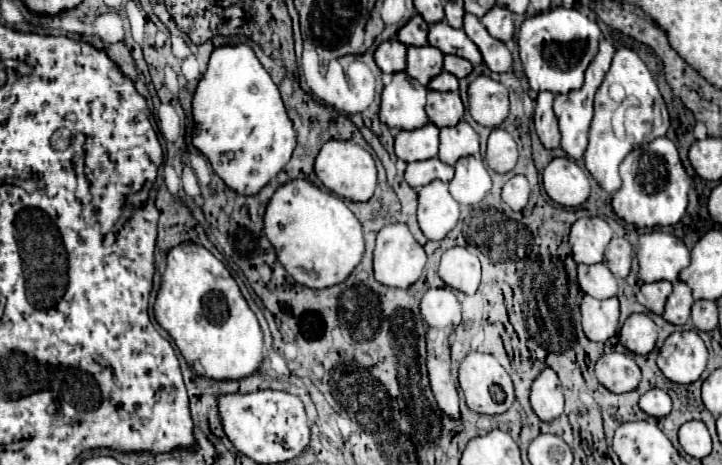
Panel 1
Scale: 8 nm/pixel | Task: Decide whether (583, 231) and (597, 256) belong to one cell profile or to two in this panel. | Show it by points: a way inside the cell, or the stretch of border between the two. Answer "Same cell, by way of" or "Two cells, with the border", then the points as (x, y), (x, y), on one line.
Same cell, by way of (594, 254)

